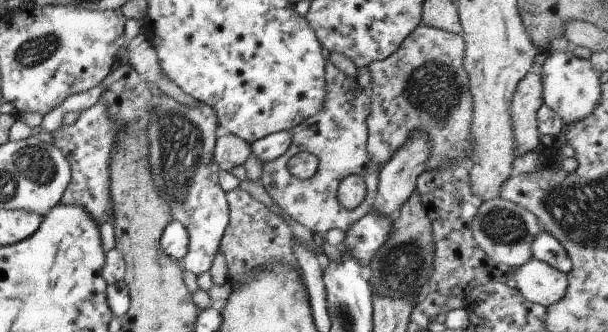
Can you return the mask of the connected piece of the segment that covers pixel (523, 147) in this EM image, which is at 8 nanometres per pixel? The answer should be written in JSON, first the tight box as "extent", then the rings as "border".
{"extent":[511,71,543,157],"border":[[[540,71],[528,73],[516,84],[511,99],[511,120],[515,139],[515,157],[539,149],[536,112],[543,104]]]}

